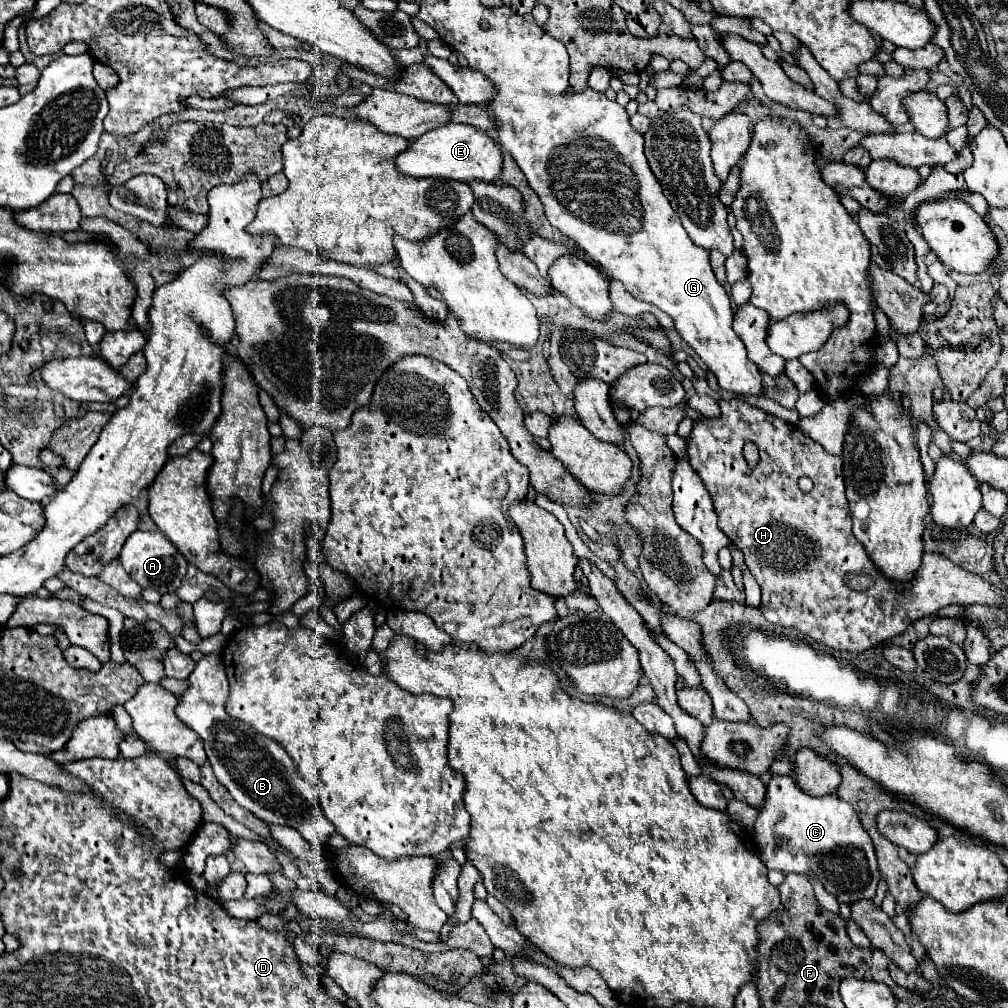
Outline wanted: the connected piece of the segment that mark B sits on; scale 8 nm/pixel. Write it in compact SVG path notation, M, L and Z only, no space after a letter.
M208 653L188 677L190 687L180 695L176 715L182 723L190 725L204 741L204 749L218 781L230 791L230 795L258 819L268 825L294 827L314 851L328 847L328 839L336 833L332 823L322 815L318 807L318 791L302 779L294 767L294 761L282 745L262 733L256 733L248 723L232 719L224 705L228 699L228 679L220 655Z

